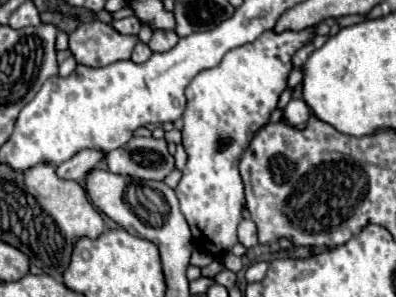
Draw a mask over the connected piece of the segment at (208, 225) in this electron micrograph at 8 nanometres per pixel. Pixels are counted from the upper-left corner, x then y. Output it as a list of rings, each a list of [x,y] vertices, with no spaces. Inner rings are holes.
[[[311,28],[301,30],[299,34],[273,34],[269,30],[255,42],[225,54],[221,66],[203,70],[185,90],[187,110],[183,114],[183,148],[189,160],[175,194],[181,202],[181,212],[191,228],[195,246],[217,258],[231,252],[239,242],[237,226],[243,220],[241,208],[245,204],[243,182],[237,168],[239,160],[253,134],[269,122],[281,92],[287,88],[285,82],[291,72],[291,56],[311,38]]]

